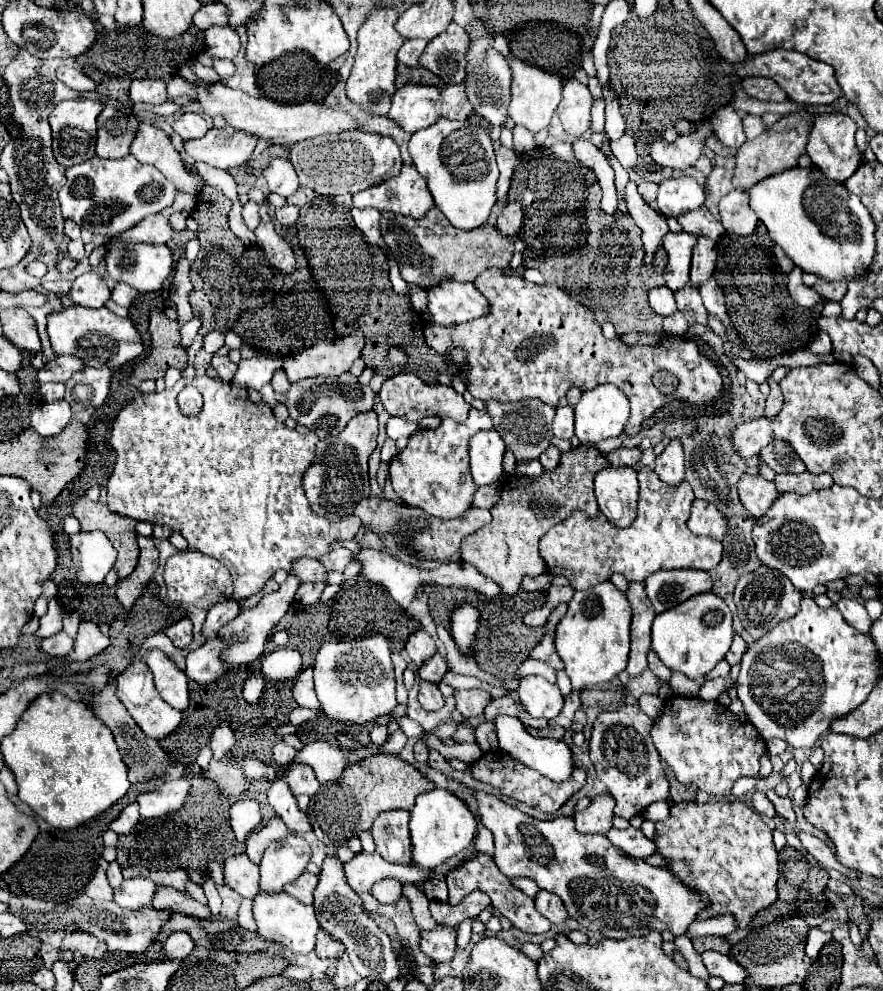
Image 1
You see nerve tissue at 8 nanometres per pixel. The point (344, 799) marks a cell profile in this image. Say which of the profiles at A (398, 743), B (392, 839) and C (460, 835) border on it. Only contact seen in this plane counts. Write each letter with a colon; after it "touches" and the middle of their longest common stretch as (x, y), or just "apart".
A: touches (390, 752)
B: touches (386, 810)
C: touches (418, 795)

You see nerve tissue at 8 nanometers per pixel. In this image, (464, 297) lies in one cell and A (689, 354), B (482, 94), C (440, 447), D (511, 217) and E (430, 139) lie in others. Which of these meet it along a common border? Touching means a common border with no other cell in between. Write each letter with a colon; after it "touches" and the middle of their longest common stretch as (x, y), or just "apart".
A: touches (469, 320)
B: apart
C: apart
D: apart
E: apart

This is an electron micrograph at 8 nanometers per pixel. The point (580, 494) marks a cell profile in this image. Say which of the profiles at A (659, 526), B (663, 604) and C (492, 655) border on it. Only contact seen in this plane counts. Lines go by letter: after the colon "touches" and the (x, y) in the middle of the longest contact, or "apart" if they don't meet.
A: touches (553, 526)
B: apart
C: touches (511, 596)

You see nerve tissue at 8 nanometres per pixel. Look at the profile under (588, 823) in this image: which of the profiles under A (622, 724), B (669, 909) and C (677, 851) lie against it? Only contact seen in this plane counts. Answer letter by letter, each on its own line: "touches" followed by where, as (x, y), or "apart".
A: touches (614, 801)
B: touches (585, 833)
C: apart

